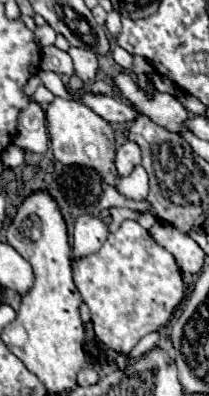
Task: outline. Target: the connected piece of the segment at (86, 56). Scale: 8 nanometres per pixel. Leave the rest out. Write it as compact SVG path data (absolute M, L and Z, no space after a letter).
M70 48L68 54L74 62L74 74L78 78L82 78L84 82L92 82L96 76L96 68L98 68L96 54L86 48Z

